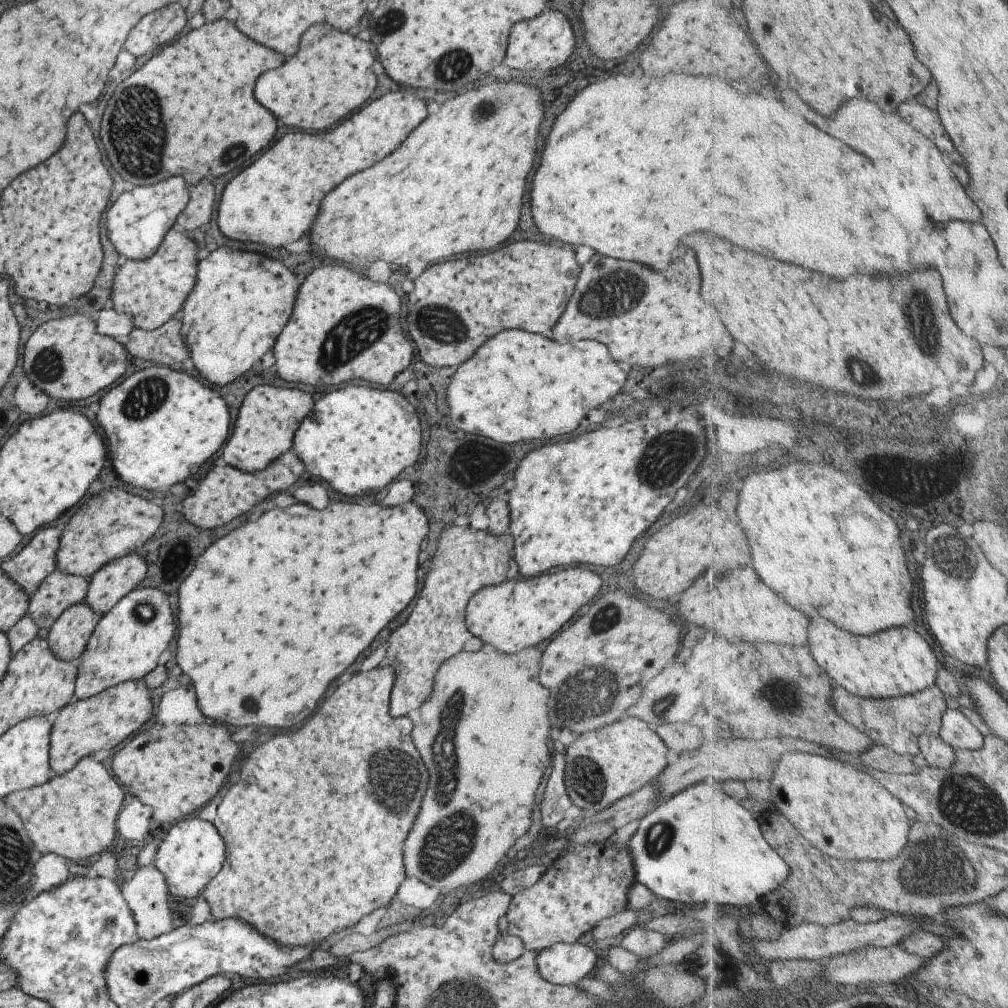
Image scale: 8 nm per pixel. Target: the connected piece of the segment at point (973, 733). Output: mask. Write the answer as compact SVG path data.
M947 709L944 712L940 737L955 749L980 749L985 741L981 730L957 709Z

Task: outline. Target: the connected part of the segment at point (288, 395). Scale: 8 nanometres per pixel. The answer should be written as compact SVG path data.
M255 386L238 409L233 430L221 448L221 460L243 472L263 470L284 452L291 450L292 436L314 403L314 395L295 388Z

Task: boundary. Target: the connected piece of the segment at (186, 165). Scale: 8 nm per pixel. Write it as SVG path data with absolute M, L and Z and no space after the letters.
M225 20L203 24L197 30L189 30L185 38L179 36L169 46L165 44L153 54L153 60L149 58L129 78L121 80L107 100L99 140L113 170L135 186L152 185L169 176L181 176L187 184L194 185L207 174L219 176L245 166L251 160L249 156L267 148L275 134L275 118L261 108L251 94L253 82L261 72L281 66L281 60L281 54L245 38Z

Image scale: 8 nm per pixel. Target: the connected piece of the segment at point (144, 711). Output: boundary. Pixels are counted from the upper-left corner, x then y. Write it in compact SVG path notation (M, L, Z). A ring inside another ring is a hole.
M143 680L139 683L125 681L60 708L50 718L49 768L55 774L65 774L79 759L92 756L99 749L111 750L127 736L139 732L151 714L152 704L147 691Z

